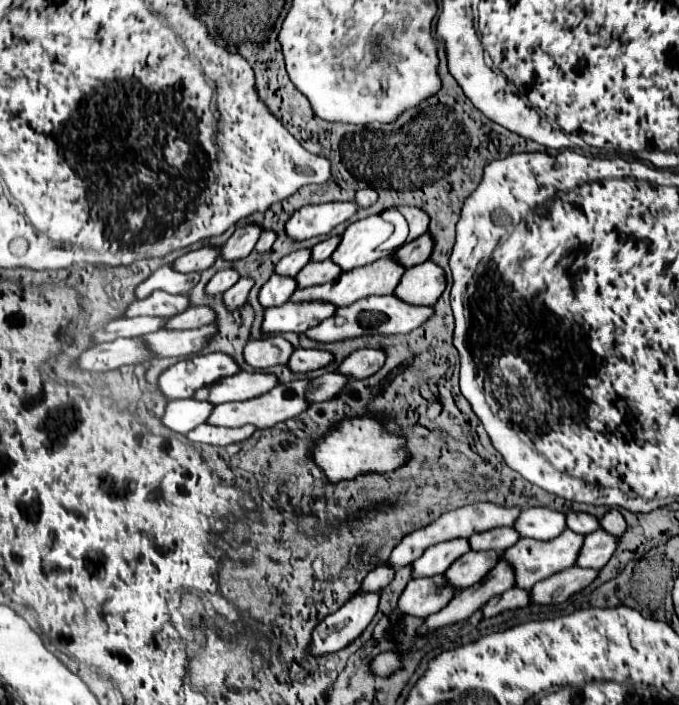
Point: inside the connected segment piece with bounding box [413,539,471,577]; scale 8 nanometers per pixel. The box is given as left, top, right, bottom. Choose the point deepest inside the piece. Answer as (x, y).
(436, 559)

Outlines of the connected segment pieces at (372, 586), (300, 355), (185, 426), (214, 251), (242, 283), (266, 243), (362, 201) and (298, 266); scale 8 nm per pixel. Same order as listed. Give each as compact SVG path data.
M381 563L381 565L377 565L373 571L369 571L369 575L363 579L363 585L361 585L361 589L365 591L379 591L379 589L383 589L385 585L389 585L391 583L391 579L395 577L395 569L391 567L391 565L387 565L387 563Z
M295 349L289 359L289 367L297 373L309 373L333 363L333 353L323 349Z
M195 397L173 399L173 401L169 401L161 421L177 433L189 433L193 427L205 423L213 409L215 409L213 403L199 401Z
M205 245L201 249L195 249L195 251L189 251L187 255L179 257L175 261L175 269L177 271L183 271L183 273L189 273L189 271L203 271L203 269L209 269L217 257L221 255L221 247L213 247L213 245Z
M245 277L245 279L239 279L239 283L233 285L229 291L225 291L225 303L227 303L227 307L229 307L229 309L241 307L241 305L247 301L253 283L255 283L255 281L253 281L251 277Z
M267 229L267 231L263 231L261 233L261 237L259 237L259 241L257 241L257 245L255 245L255 249L259 249L259 251L267 251L271 245L273 245L273 241L277 239L277 233L273 231L273 229Z
M365 187L365 189L359 189L357 191L357 195L355 195L355 201L361 205L361 207L371 207L375 201L377 201L377 191L375 189L369 189L369 187Z
M299 249L299 251L293 251L289 253L287 257L283 257L277 267L275 267L275 273L279 275L297 275L307 263L311 261L311 249Z

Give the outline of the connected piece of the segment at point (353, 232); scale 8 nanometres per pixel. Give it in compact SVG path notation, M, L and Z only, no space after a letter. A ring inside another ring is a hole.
M367 217L367 219L351 223L345 229L341 243L335 249L335 253L331 255L331 259L343 271L351 271L353 267L373 263L373 261L381 259L383 255L385 255L385 251L371 249L371 217Z

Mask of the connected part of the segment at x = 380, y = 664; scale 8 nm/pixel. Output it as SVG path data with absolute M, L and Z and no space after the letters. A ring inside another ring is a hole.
M379 655L377 659L373 659L373 673L391 675L397 669L397 663L401 663L397 655Z

